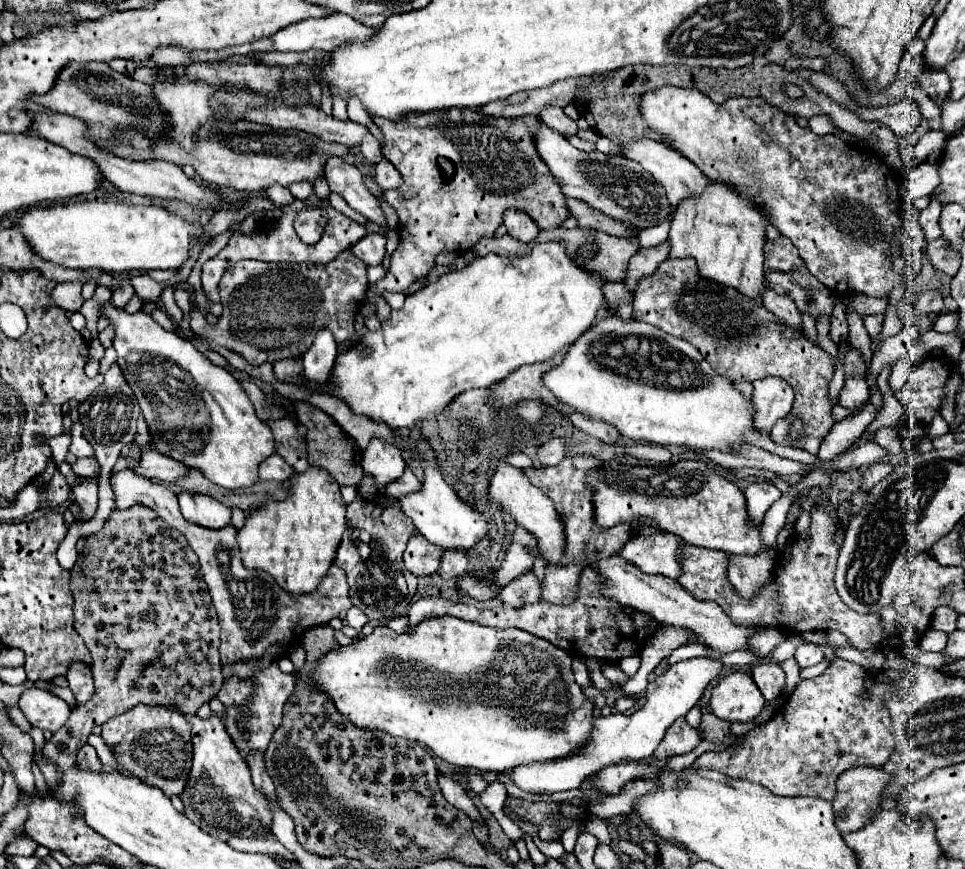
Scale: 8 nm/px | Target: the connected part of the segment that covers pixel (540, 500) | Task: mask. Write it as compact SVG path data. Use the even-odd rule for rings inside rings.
M499 462L497 470L495 470L495 478L489 484L489 496L491 496L491 502L499 504L507 514L513 516L513 520L519 526L527 528L539 540L539 550L547 562L559 562L563 558L565 534L561 530L559 514L557 514L553 502L525 478L521 468L515 468L507 462Z

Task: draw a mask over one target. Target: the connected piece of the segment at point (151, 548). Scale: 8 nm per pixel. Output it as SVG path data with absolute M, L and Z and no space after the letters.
M131 506L127 510L115 510L97 534L85 538L85 550L71 570L71 590L75 598L75 630L93 658L95 694L87 704L73 708L69 720L45 744L43 754L49 762L57 762L61 770L67 770L75 764L77 750L87 744L95 726L103 726L103 722L137 704L177 706L183 714L195 714L201 704L217 696L223 686L217 650L221 626L209 588L201 578L198 557L183 534L165 526L151 508Z

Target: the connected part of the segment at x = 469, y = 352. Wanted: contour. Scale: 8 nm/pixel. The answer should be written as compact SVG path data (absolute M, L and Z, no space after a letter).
M547 242L547 244L537 244L533 248L531 254L527 254L525 258L503 258L503 256L497 256L497 254L487 254L483 258L477 258L473 260L469 266L465 266L463 270L453 270L445 276L441 276L437 282L431 282L429 286L417 290L415 294L409 294L405 298L405 304L401 310L391 310L389 318L381 320L381 328L383 330L377 330L377 332L365 332L357 344L353 348L349 348L347 352L343 354L337 354L337 360L335 360L335 366L333 366L333 372L331 372L331 378L329 378L329 386L325 388L331 388L331 394L339 400L343 400L349 410L353 410L353 414L361 414L361 416L367 416L371 420L381 420L385 422L387 426L391 428L409 428L409 426L415 426L417 422L423 422L423 420L431 420L439 414L443 414L449 406L449 402L453 402L453 398L457 398L457 394L463 394L465 390L471 390L471 388L487 388L491 386L493 382L501 382L503 378L507 378L513 370L525 366L525 364L535 364L535 362L545 362L549 360L555 352L561 352L565 346L573 344L585 330L587 326L591 324L591 320L595 318L597 310L601 308L603 304L603 292L601 292L601 286L605 282L595 276L595 274L589 274L585 272L583 268L575 266L571 262L571 258L565 254L565 248L563 244L559 242Z

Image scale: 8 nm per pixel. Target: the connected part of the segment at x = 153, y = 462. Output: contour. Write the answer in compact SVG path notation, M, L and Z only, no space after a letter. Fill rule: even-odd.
M151 448L145 450L145 456L141 456L141 460L131 470L137 474L143 474L149 480L153 480L153 478L161 480L163 484L175 484L177 478L187 474L185 464L181 464L165 454L159 454Z

